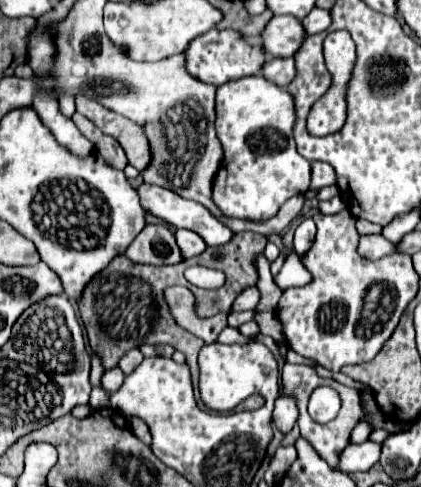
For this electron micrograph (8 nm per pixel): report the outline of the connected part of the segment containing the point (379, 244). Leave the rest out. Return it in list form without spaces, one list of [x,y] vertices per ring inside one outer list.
[[[362,235],[358,241],[358,253],[366,259],[380,259],[388,253],[394,253],[394,243],[384,239],[382,235]]]

